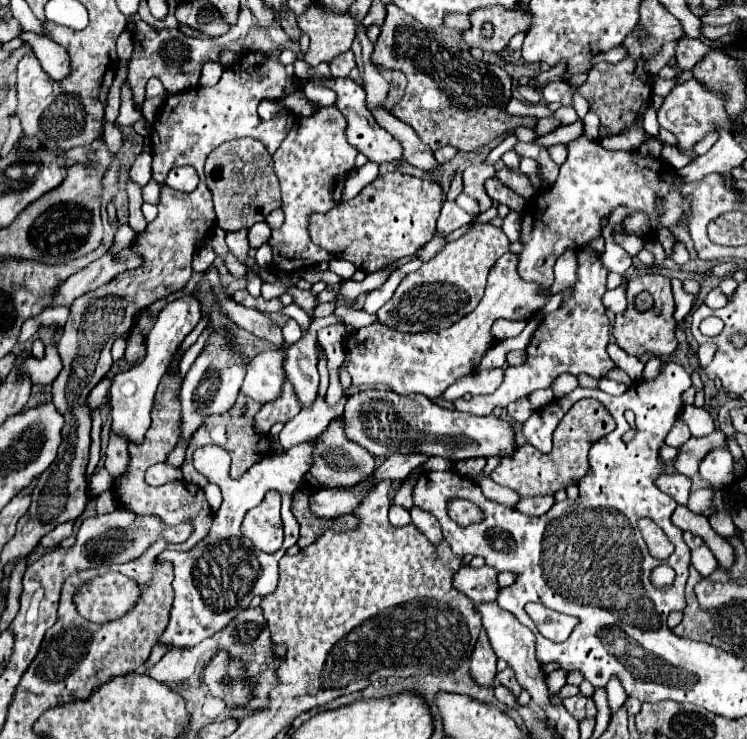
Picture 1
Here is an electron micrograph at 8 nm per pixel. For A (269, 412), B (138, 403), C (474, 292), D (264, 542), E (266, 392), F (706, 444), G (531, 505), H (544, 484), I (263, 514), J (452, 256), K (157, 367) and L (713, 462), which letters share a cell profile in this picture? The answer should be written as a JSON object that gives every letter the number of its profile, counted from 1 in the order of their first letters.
{"A":1,"B":2,"C":3,"D":4,"E":5,"F":6,"G":7,"H":8,"I":4,"J":3,"K":2,"L":9}

